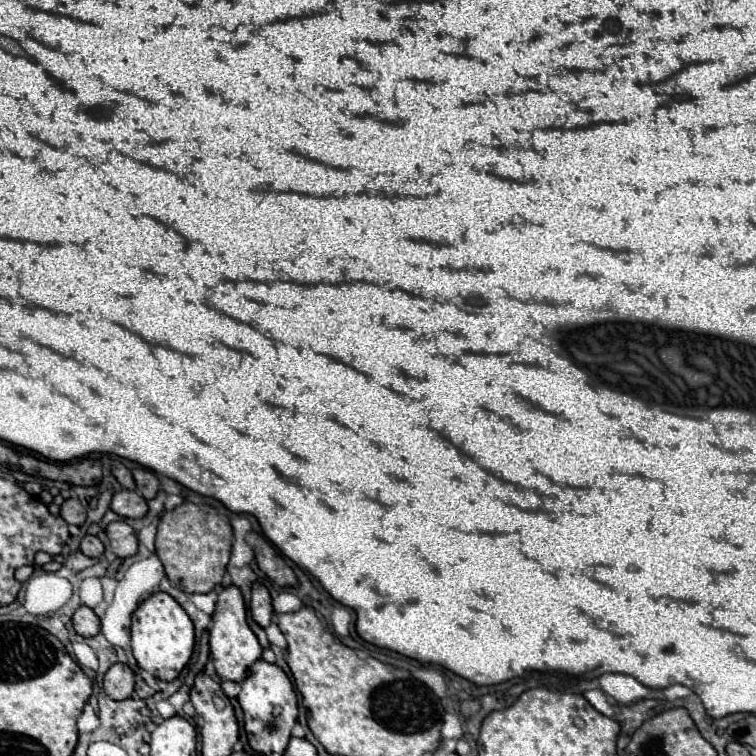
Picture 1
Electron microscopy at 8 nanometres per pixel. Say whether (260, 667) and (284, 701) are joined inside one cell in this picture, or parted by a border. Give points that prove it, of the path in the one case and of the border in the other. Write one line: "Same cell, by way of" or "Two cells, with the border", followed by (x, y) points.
Same cell, by way of (263, 681), (275, 690)

